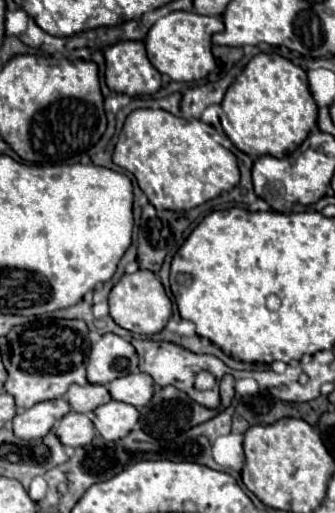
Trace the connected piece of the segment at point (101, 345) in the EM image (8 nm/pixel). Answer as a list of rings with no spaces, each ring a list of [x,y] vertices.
[[[105,334],[93,344],[87,364],[87,380],[91,384],[109,384],[137,370],[137,352],[125,338]]]

